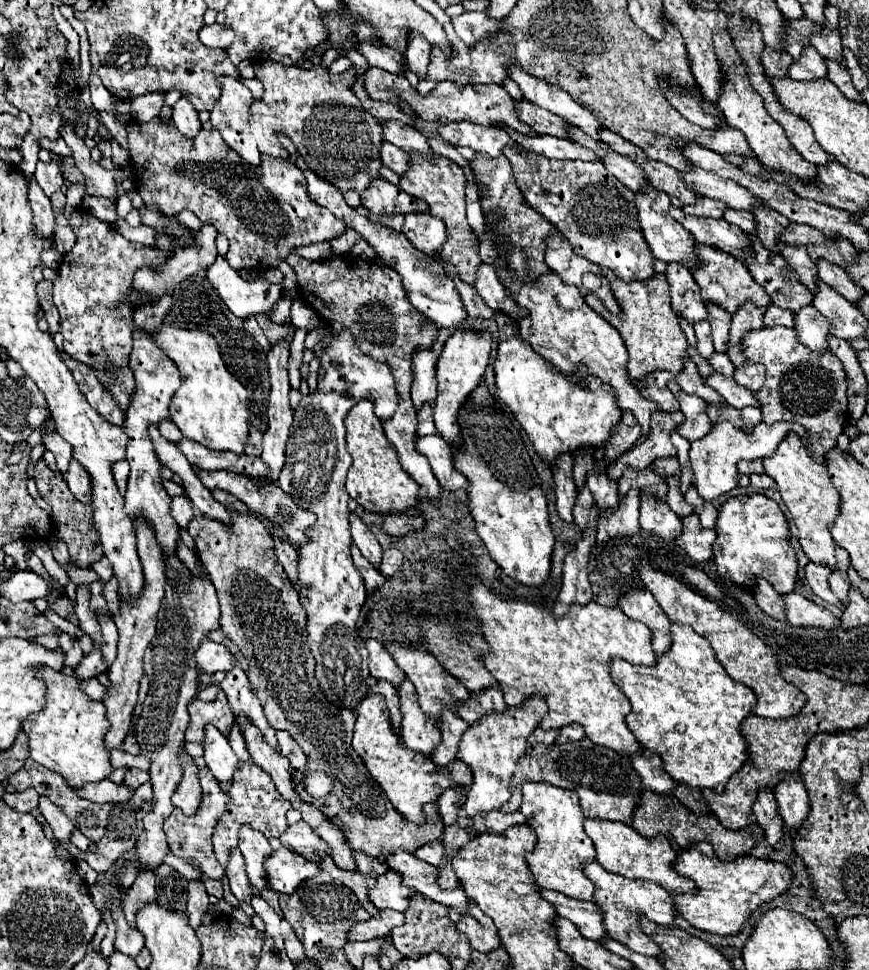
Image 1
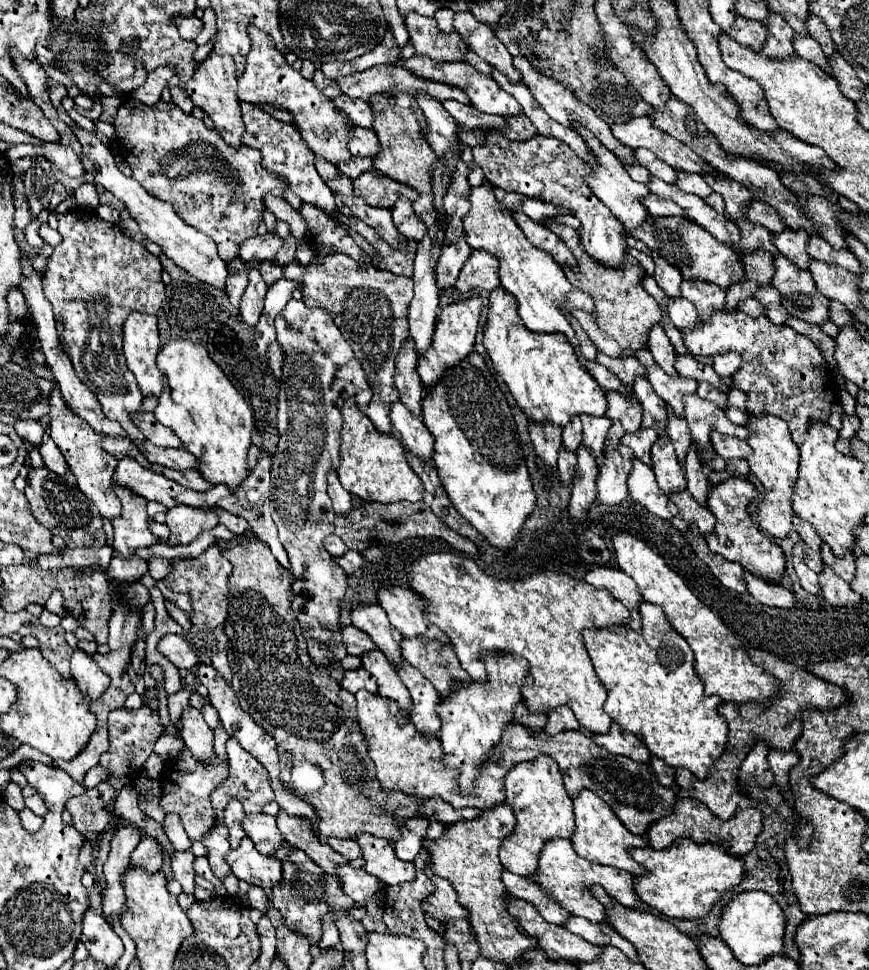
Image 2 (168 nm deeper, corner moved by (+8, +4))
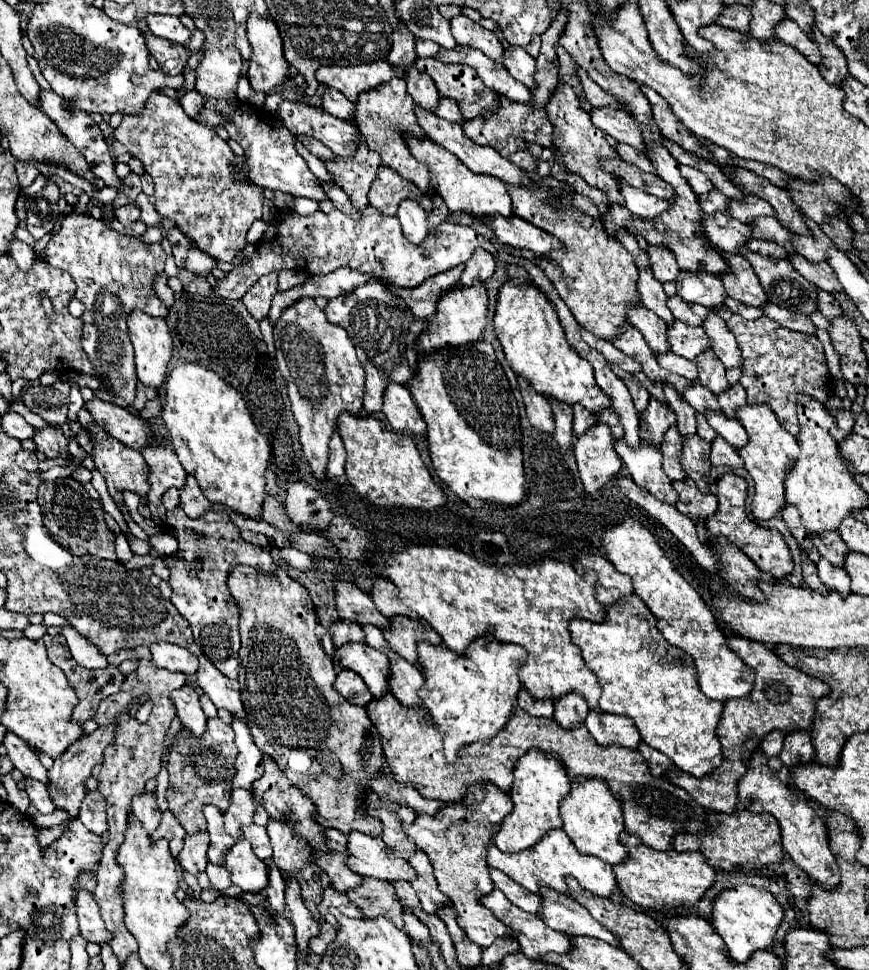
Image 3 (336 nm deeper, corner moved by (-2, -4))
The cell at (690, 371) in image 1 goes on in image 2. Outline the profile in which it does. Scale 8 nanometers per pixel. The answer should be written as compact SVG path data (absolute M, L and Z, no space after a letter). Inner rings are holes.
M653 325L649 335L647 335L647 347L651 351L651 355L655 357L655 361L659 363L661 369L665 369L665 373L669 375L677 375L675 367L673 367L673 359L675 359L675 349L669 341L669 337L665 335L661 325Z

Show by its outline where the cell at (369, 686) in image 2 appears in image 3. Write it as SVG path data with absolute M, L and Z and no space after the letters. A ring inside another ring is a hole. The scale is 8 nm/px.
M343 669L337 673L337 681L335 681L335 689L351 703L355 705L367 705L373 697L367 691L367 685L363 683L363 679L359 675L355 675L355 671Z

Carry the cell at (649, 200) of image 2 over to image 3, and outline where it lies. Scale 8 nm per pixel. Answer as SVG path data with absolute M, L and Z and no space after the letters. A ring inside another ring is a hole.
M623 185L621 191L625 197L625 207L641 219L653 219L653 217L661 215L663 211L667 211L667 207L669 207L669 203L665 199L659 199L655 195L639 191L631 185Z

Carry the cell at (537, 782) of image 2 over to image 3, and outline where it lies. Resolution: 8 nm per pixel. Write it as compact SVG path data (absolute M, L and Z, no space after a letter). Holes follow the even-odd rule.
M539 749L525 753L517 761L513 775L515 775L515 781L509 791L509 797L513 801L513 813L507 815L499 833L495 835L495 845L503 853L525 851L525 849L533 847L547 831L561 829L563 819L559 815L559 807L561 807L561 801L571 791L571 781L565 773L563 763L557 757L547 755Z

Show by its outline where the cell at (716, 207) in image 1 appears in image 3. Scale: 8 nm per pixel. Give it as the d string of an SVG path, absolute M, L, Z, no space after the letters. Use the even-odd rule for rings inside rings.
M681 165L679 169L681 169L681 175L687 179L687 183L693 187L693 191L697 195L709 195L715 189L713 183L701 171L697 171L693 167L687 167L687 165Z

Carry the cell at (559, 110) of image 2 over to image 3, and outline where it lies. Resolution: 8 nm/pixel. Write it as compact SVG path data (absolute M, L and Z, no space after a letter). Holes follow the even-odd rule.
M511 47L505 51L505 69L529 89L535 87L535 59L523 51L523 47Z

